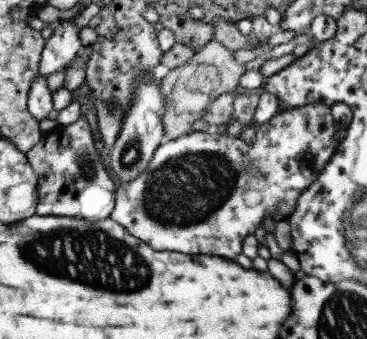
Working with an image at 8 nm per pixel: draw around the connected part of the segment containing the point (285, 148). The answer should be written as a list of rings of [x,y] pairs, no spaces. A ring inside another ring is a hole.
[[[322,102],[284,108],[268,122],[260,124],[254,143],[250,144],[238,136],[226,134],[217,134],[216,139],[210,141],[210,131],[194,131],[174,138],[160,147],[149,173],[133,183],[121,183],[116,212],[111,218],[161,252],[216,253],[220,257],[236,259],[242,251],[244,238],[254,233],[266,216],[273,217],[280,211],[282,218],[287,220],[296,212],[300,195],[319,179],[331,157],[343,148],[335,135],[339,131],[346,132],[347,126],[336,121],[330,111],[332,106]]]

